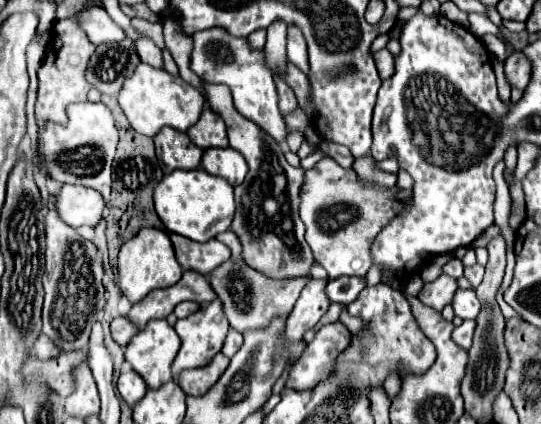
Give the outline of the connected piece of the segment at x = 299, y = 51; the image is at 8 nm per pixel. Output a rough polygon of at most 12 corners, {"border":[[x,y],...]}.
{"border":[[288,29],[288,61],[308,75],[306,41]]}

